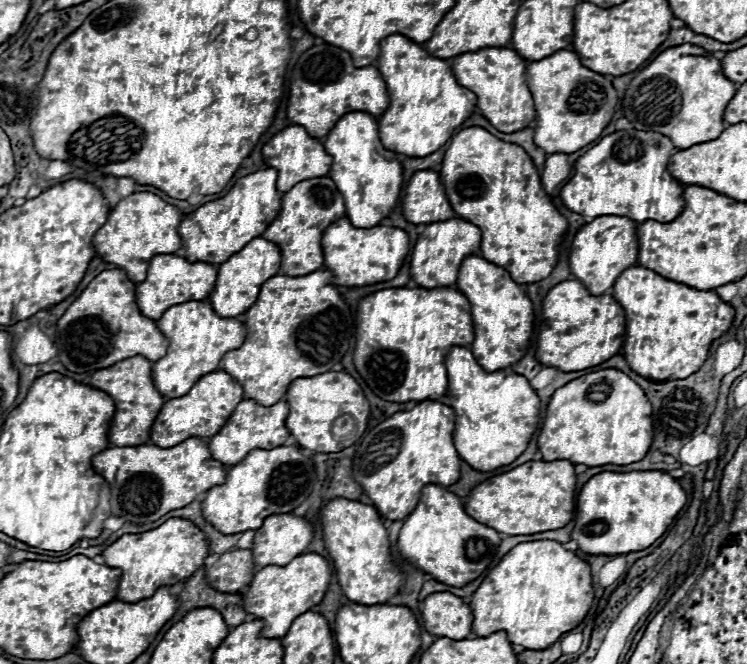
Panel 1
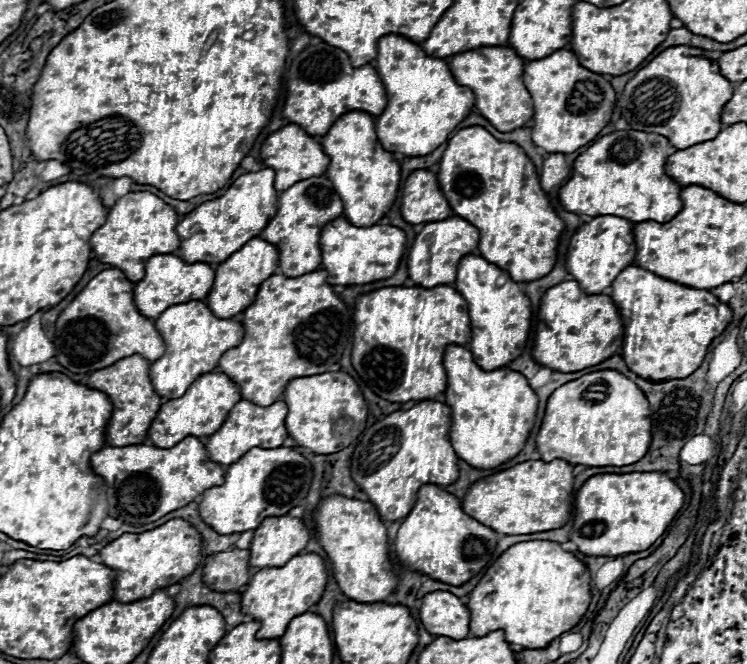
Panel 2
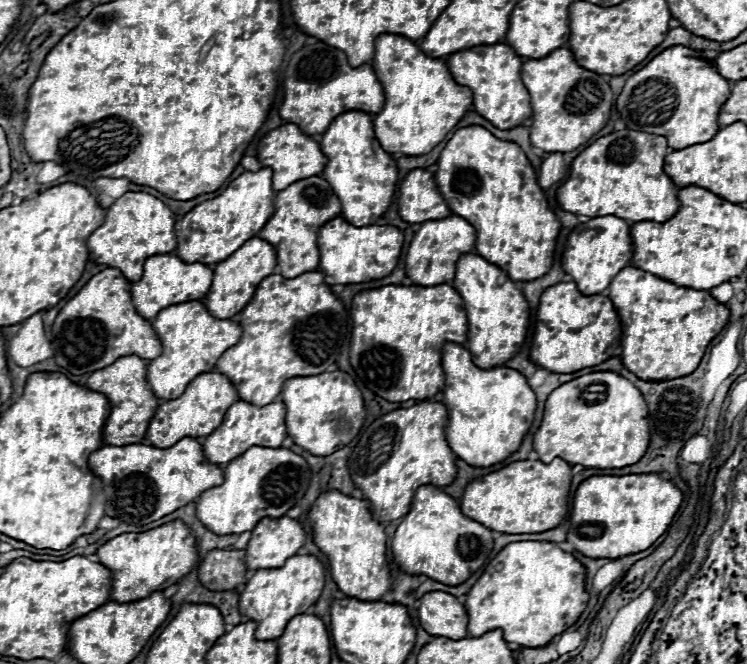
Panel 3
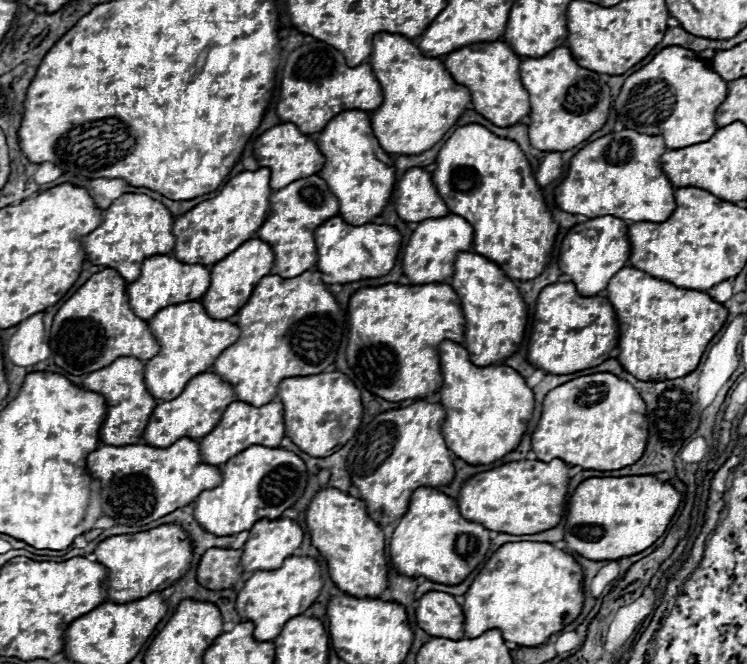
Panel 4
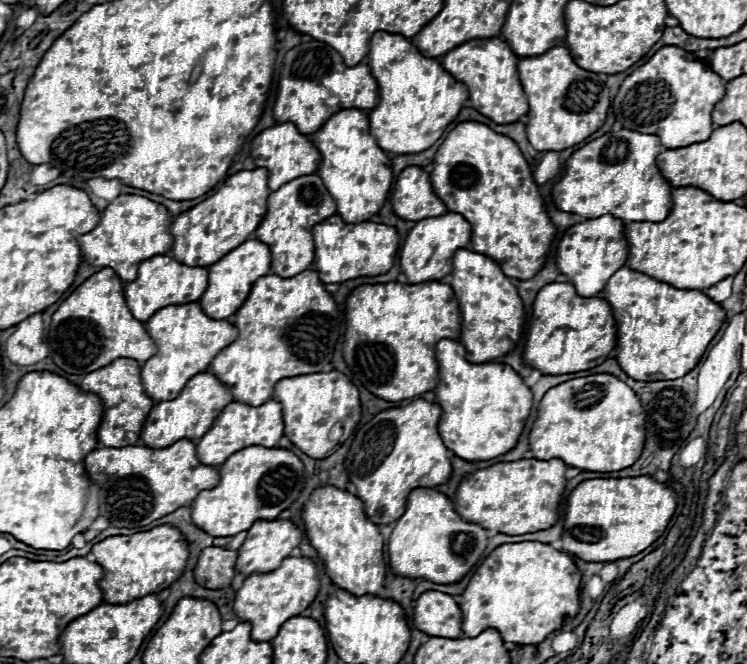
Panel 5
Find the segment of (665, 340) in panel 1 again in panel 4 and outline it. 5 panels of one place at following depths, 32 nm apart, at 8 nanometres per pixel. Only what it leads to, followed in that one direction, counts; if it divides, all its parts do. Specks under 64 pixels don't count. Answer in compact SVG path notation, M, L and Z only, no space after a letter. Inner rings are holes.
M628 266L614 274L606 288L606 296L612 302L620 322L620 364L640 380L674 380L696 370L706 346L728 320L728 310L706 292L678 288Z

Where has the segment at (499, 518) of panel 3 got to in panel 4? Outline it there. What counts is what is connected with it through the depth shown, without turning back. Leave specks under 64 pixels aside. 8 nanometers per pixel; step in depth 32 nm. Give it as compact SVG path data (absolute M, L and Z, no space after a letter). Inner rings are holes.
M554 458L552 462L520 460L502 464L466 480L456 500L458 510L466 520L478 522L496 532L520 536L550 530L558 526L566 514L566 492L570 482L568 470L570 466L560 458Z

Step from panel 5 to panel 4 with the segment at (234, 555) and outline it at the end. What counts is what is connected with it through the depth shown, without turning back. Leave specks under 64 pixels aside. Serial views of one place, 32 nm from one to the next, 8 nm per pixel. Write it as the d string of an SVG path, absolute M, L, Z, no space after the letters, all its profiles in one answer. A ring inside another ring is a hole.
M224 548L206 550L196 570L198 582L208 590L232 588L244 574L240 558L242 550L224 550Z

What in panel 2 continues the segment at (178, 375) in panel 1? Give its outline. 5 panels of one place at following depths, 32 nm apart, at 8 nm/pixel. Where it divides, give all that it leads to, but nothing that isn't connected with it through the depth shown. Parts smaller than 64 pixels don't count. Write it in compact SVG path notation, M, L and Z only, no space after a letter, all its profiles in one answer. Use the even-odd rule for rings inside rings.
M200 300L166 308L160 314L160 318L156 318L154 324L158 332L162 334L162 338L166 340L166 354L152 362L150 378L152 378L154 390L164 400L184 396L198 376L216 370L218 360L224 354L224 350L240 346L244 338L244 326L240 322L230 320L230 318L222 318L222 320L216 318L212 310L208 308L208 304Z

